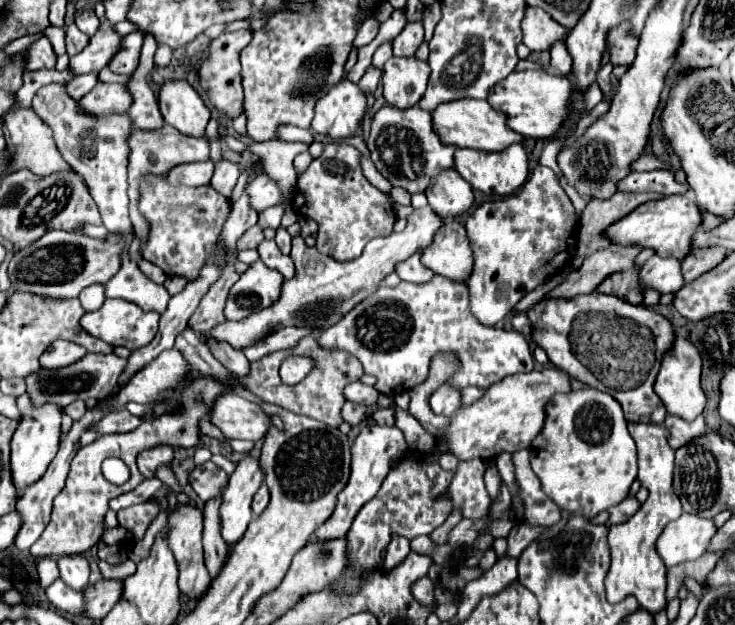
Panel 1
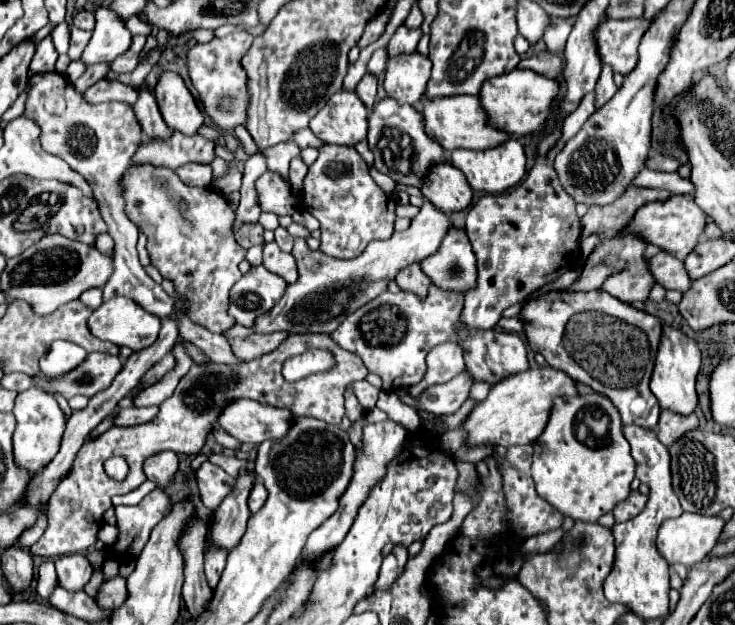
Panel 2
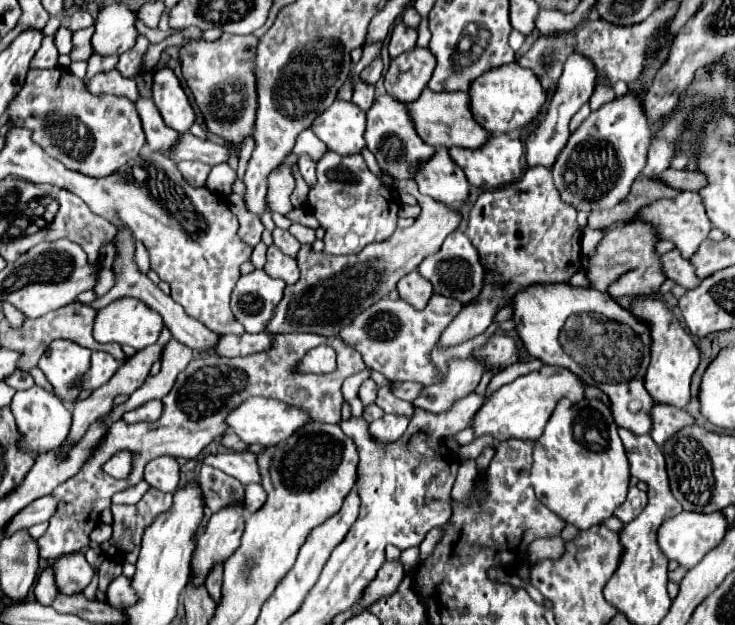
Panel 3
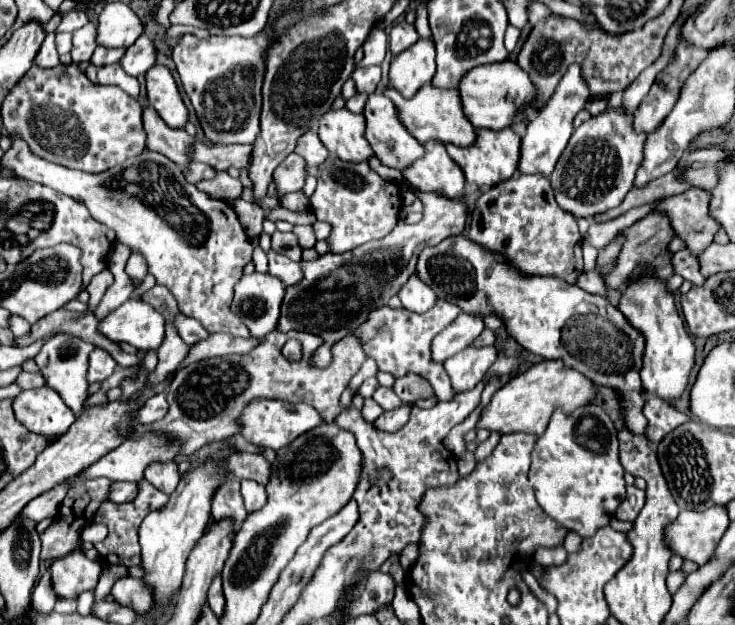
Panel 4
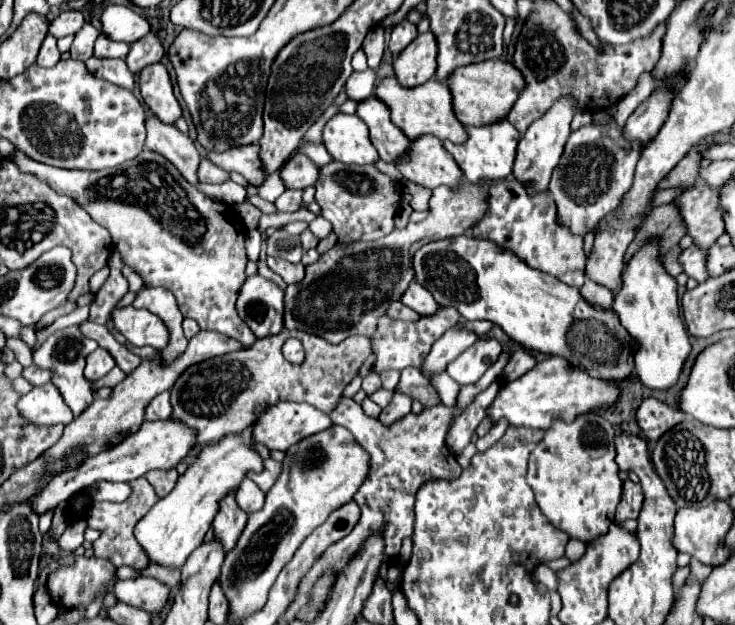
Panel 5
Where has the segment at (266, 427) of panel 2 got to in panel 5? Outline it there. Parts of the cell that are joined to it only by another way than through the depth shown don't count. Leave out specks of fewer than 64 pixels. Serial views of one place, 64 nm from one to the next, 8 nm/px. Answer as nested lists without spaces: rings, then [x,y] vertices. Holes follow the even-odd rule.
[[[280,402],[280,404],[272,404],[264,412],[260,412],[260,416],[256,416],[256,420],[252,424],[252,440],[268,446],[270,450],[282,450],[284,452],[292,444],[300,442],[302,438],[312,436],[316,432],[322,432],[328,426],[332,426],[332,420],[324,412],[320,412],[318,408],[312,408],[310,404],[304,404],[304,402],[302,404]]]

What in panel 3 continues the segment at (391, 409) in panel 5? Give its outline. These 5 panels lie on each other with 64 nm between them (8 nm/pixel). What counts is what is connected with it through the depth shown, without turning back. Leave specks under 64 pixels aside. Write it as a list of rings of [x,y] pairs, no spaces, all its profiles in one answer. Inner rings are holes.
[[[386,414],[386,418],[374,420],[374,422],[368,426],[368,432],[370,432],[370,436],[376,438],[378,442],[382,442],[382,444],[392,444],[392,442],[400,440],[400,436],[406,432],[406,426],[408,426],[408,420],[406,420],[406,418]]]

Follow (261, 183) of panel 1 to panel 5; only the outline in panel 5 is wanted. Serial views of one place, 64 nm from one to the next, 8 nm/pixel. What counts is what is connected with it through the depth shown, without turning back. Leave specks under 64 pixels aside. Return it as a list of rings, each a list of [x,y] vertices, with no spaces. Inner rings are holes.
[[[294,154],[282,168],[280,168],[280,178],[286,188],[296,190],[296,188],[306,188],[316,184],[318,180],[318,166],[304,154]]]

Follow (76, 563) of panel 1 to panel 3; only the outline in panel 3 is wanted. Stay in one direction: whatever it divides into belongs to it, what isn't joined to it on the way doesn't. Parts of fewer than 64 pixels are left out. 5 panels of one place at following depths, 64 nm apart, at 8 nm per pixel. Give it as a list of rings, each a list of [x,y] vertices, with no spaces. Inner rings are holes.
[[[76,552],[76,554],[68,554],[56,560],[54,574],[56,574],[58,590],[70,596],[70,594],[82,592],[92,582],[94,568],[86,562],[82,552]]]

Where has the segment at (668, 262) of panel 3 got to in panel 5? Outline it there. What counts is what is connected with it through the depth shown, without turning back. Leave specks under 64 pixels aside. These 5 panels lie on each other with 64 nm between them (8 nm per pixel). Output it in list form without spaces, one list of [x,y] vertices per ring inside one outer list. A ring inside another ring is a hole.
[[[690,246],[690,248],[682,250],[678,260],[680,260],[682,268],[684,268],[684,274],[688,278],[694,278],[698,284],[702,284],[708,278],[708,272],[706,272],[706,250]]]

